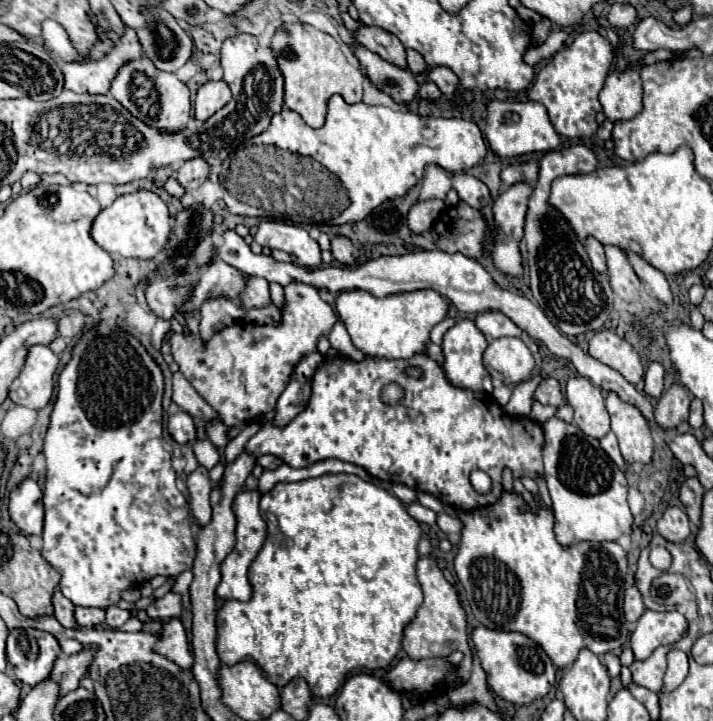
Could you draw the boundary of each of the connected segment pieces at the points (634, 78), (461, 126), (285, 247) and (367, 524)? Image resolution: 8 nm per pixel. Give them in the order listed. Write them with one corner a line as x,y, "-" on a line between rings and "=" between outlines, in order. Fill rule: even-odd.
665,49
649,52
638,62
621,73
611,71
605,79
605,87
601,89
599,103
603,105
603,113
609,121
617,119
633,119
637,111
641,111
641,79
639,69
646,64
669,61
675,54
=
341,95
331,97
327,121
321,129
311,129
299,113
285,107
271,119
267,131
257,139
251,139
251,143
269,143
297,151
299,155
309,155
321,165
329,167
329,171
333,171
341,183
345,183
351,205
337,219
331,219
331,225
363,221
383,201
405,197
407,191
421,181
423,169
431,163
443,167
445,171
459,173
471,169
487,153
485,139
473,121
461,117
433,117
431,121
431,117
409,111
393,111
383,105
349,105
-
423,127
431,127
435,137
425,139
421,133
=
263,221
255,233
255,243
267,249
281,249
293,257
295,265
317,269
321,265
321,249
315,239
299,225
=
325,473
315,479
305,479
297,483
277,483
269,493
261,495
261,515
267,523
267,541
261,547
257,559
249,567
249,581
253,585
253,597
245,603
225,601
217,611
217,655
221,663
233,665
239,661
253,661
265,677
279,689
289,683
289,679
301,677
307,681
315,697
331,697
341,685
343,679
353,669
385,669
401,649
401,639
405,627
415,619
419,605
423,603
423,593
415,575
415,565
419,561
417,543
421,539
419,523
407,513
407,507
391,495
387,489
381,489
369,481
363,481
357,475
347,473

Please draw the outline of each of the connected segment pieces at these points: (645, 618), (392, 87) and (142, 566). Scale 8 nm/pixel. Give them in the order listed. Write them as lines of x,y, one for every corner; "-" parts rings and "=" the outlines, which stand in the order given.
645,611
637,621
637,629
631,633
631,649
635,653
635,659
645,661
657,647
677,643
677,639
681,639
683,633
685,633
685,617
679,611
669,611
669,613
=
361,43
353,47
353,57
359,61
373,89
387,93
395,103
409,103
415,99
419,81
415,79
415,73
411,69
403,69
381,59
=
105,321
95,325
93,329
87,329
79,341
79,345
73,349
71,361
65,365
65,369
59,375
59,391
57,401
51,413
51,423
45,435
45,461
47,461
47,483
43,489
43,503
45,503
45,529
43,529
43,551
41,555
45,561
61,575
59,591
73,603
81,607
101,607
107,609
111,605
117,605
121,599
121,593
127,587
141,587
145,581
163,575
179,575
193,567
193,559
197,555
193,529
189,521
189,503
181,495
181,491
175,485
175,469
171,467
171,455
163,449
163,411
161,411
161,397
163,397
163,373
159,365
149,357
145,347
127,331
119,331
117,327
107,327

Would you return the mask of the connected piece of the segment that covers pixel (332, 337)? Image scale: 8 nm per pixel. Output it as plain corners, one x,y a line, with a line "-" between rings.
337,321
337,323
335,323
333,331
329,333
329,343
331,343
331,347
335,347
335,349
339,349
339,351
345,351
345,355
349,355
353,361
363,361
363,359
365,359
363,353
351,343
349,333
347,333
343,321

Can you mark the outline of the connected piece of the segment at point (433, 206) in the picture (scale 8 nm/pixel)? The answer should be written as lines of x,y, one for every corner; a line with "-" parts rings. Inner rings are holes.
433,199
433,201
419,201
411,207
407,221
409,221
409,229
417,235
421,233
429,233
431,227
435,225
435,221
441,217
441,213
445,211
445,203
441,199

